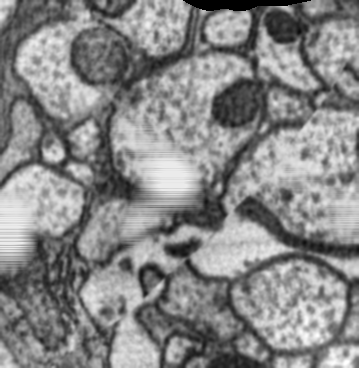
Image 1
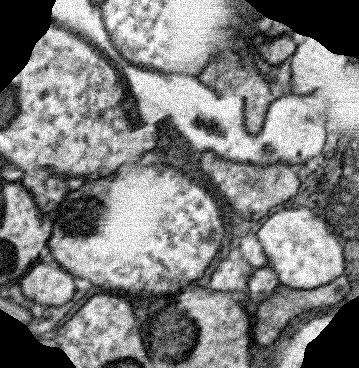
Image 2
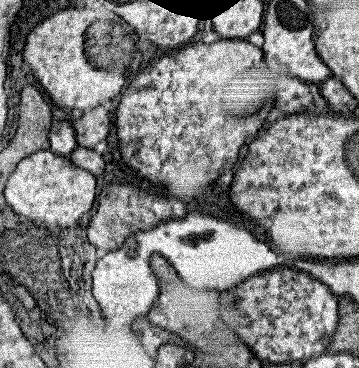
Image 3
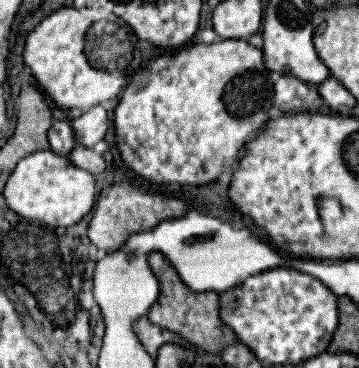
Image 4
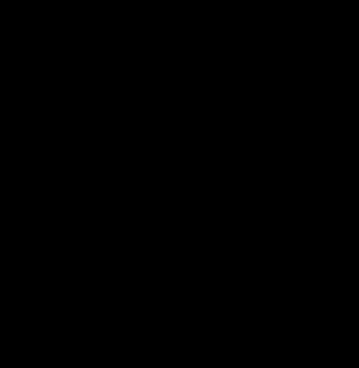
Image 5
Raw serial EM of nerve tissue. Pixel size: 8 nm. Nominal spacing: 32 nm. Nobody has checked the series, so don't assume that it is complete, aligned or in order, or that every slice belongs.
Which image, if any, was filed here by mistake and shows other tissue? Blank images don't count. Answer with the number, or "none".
none

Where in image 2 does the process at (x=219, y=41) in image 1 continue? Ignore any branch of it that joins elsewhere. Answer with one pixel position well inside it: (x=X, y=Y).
(x=51, y=284)

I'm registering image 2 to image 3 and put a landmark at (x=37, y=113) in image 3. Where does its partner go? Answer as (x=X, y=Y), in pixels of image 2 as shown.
(x=269, y=319)

